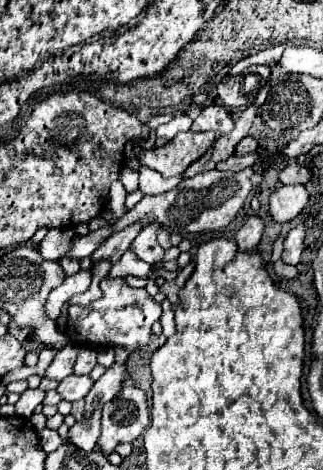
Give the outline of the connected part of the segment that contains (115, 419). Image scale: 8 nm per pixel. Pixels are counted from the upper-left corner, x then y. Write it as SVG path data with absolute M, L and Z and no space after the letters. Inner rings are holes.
M122 386L118 396L102 408L102 432L100 448L104 454L112 452L116 444L132 442L148 428L148 404L146 396L136 386Z

